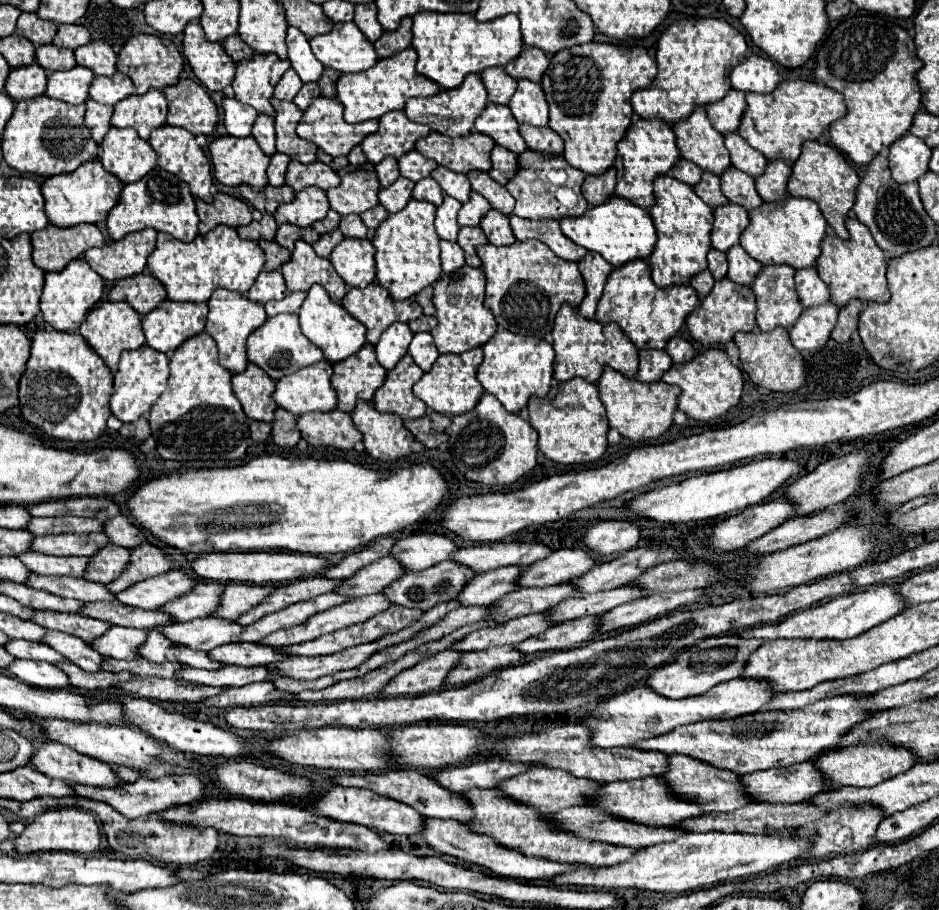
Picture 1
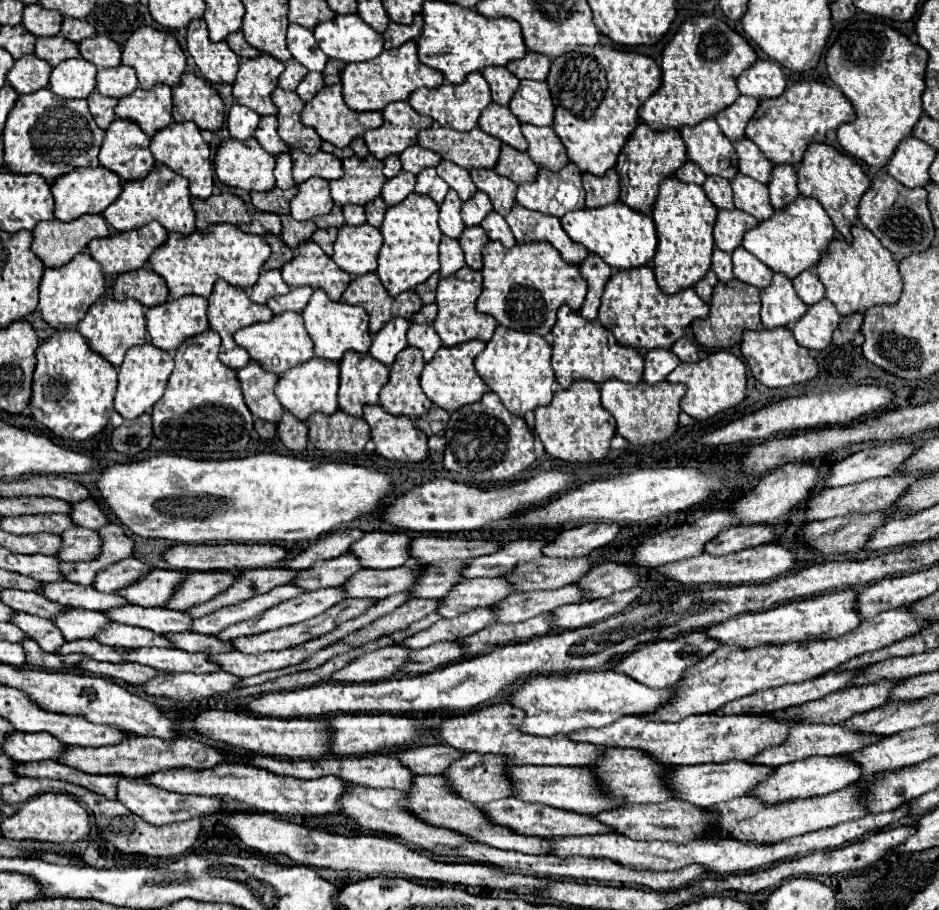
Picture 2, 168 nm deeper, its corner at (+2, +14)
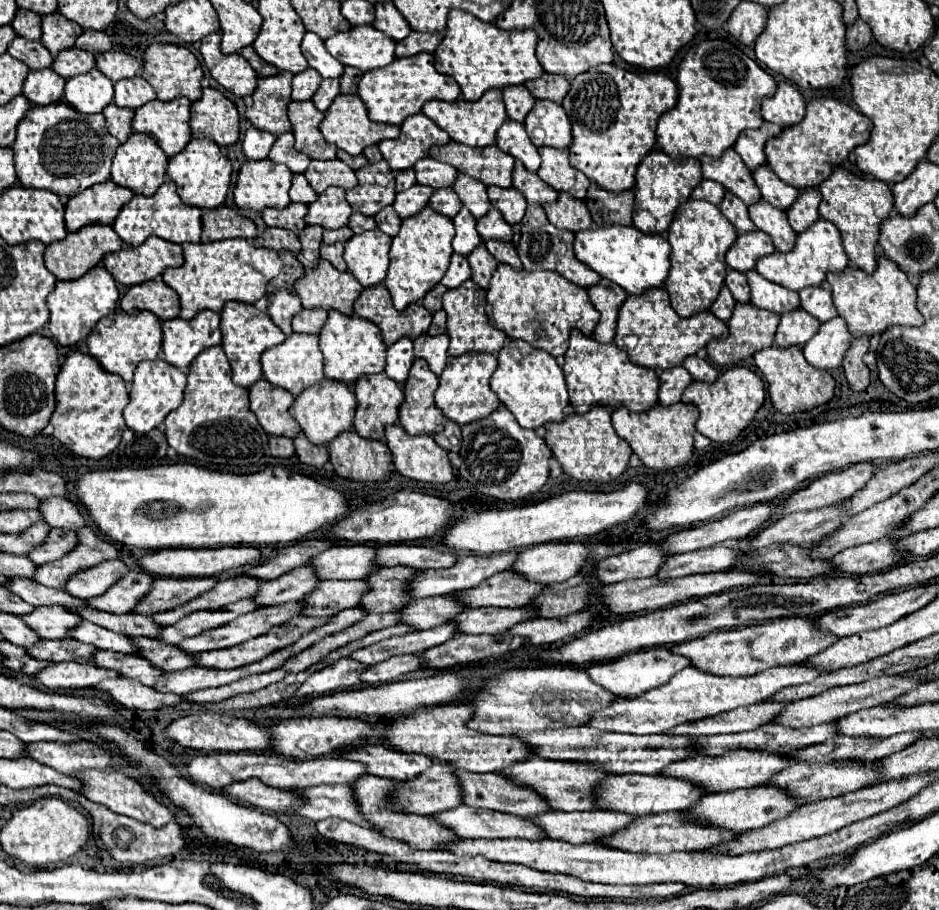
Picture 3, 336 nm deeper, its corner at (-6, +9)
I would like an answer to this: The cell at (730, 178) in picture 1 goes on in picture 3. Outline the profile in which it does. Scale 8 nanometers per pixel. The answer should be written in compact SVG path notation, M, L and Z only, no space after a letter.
M759 199L757 203L749 205L751 221L757 225L757 229L771 235L777 251L791 251L795 243L795 231L789 227L789 221L785 219L785 213L765 199Z

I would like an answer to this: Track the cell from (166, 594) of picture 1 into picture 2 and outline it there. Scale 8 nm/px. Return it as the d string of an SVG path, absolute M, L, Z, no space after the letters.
M125 558L117 564L111 564L107 568L103 568L101 572L97 572L97 578L93 580L93 588L101 590L101 592L117 592L125 586L129 586L131 582L139 580L145 572L147 572L147 564L137 560L137 558Z

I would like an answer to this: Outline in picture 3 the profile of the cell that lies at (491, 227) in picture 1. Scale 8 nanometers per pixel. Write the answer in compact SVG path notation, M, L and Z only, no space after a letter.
M489 239L485 241L485 247L489 249L489 253L501 261L501 263L509 263L511 267L517 267L521 269L521 261L519 261L519 255L517 255L517 249L513 243L509 241L499 241L499 239Z

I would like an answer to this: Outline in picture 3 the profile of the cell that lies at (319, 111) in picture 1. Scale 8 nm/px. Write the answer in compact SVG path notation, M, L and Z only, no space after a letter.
M337 95L323 115L325 117L319 127L323 137L339 149L347 151L349 155L359 155L367 145L375 145L383 139L395 139L399 135L399 127L369 121L369 117L365 115L365 105L361 103L361 99L357 99L357 95Z

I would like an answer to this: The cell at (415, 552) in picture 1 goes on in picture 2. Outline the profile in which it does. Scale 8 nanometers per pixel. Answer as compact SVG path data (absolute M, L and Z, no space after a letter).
M369 532L365 538L353 544L349 550L359 562L361 568L383 570L403 566L409 558L409 536L407 534L387 534L387 532Z

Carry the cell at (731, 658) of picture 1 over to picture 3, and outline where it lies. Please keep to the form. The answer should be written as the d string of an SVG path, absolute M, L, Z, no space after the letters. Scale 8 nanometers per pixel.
M655 647L649 651L637 651L633 655L623 655L621 659L613 659L609 663L591 665L587 667L587 673L593 681L597 681L597 685L605 687L607 691L613 691L615 695L621 695L621 697L633 697L633 695L641 695L641 693L647 693L655 687L669 683L675 673L679 673L681 669L689 665L691 663L687 657L677 655L665 647Z

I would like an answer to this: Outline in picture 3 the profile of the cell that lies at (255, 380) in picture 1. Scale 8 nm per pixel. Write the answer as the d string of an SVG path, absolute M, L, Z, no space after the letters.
M259 379L249 387L249 399L251 411L269 435L293 437L301 431L299 423L287 411L293 403L293 395L289 391L273 387L267 379Z

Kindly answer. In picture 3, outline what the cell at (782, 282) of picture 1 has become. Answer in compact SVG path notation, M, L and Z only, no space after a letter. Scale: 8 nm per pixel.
M797 307L781 315L781 321L775 333L775 343L779 347L789 347L789 345L803 347L817 333L817 327L819 327L819 321L813 319L813 315L805 313L805 309Z

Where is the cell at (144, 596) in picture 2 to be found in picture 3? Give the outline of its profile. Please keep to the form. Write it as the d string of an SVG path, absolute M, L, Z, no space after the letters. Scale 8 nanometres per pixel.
M129 571L105 595L89 599L89 607L109 613L133 613L141 599L151 591L155 577L145 571Z

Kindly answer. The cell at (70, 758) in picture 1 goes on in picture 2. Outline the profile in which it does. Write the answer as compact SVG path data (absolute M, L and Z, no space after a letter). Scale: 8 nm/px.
M13 732L1 746L1 754L15 762L37 762L37 760L57 760L63 752L63 744L49 734L21 734Z

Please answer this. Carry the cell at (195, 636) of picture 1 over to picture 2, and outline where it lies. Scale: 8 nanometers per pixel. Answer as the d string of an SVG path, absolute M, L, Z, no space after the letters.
M117 606L105 612L111 622L147 628L155 634L185 632L191 628L191 616L167 608L141 608L141 606Z

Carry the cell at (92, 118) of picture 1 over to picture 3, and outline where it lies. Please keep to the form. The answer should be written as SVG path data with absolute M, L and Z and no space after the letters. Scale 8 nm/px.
M111 103L103 109L103 115L107 119L107 131L111 135L115 135L121 143L125 143L125 139L129 139L129 135L133 133L131 119L133 119L135 111L129 111L125 107L117 107L115 103Z

